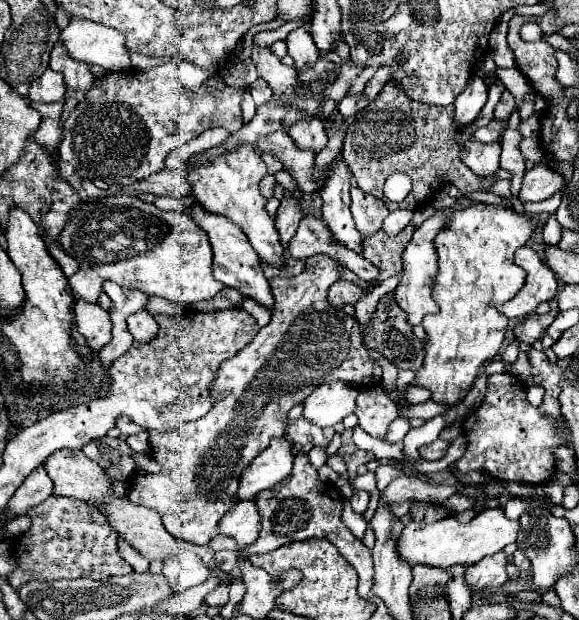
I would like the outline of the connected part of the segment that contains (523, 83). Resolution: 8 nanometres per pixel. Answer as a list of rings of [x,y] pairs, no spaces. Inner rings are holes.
[[[497,67],[496,75],[504,83],[506,89],[513,94],[516,108],[521,106],[521,102],[526,94],[533,92],[529,80],[515,67],[511,69]]]

